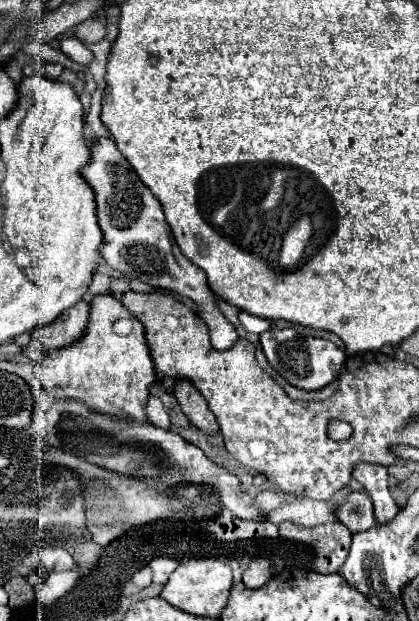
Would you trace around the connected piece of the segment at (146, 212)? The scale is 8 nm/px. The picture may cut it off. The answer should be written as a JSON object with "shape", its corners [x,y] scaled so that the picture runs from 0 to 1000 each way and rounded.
{"shape":[[[234,222],[215,242],[220,242],[220,261],[196,274],[196,283],[229,309],[234,354],[248,374],[243,412],[253,425],[272,432],[277,438],[291,438],[305,448],[325,444],[329,451],[368,464],[458,480],[482,502],[482,515],[501,528],[506,557],[516,564],[554,560],[554,554],[563,554],[573,541],[563,528],[520,499],[511,486],[511,473],[501,470],[492,457],[487,438],[473,428],[463,428],[453,419],[444,419],[444,412],[430,406],[425,393],[415,390],[406,367],[391,354],[382,325],[329,290],[315,267],[286,248],[267,222]]]}

